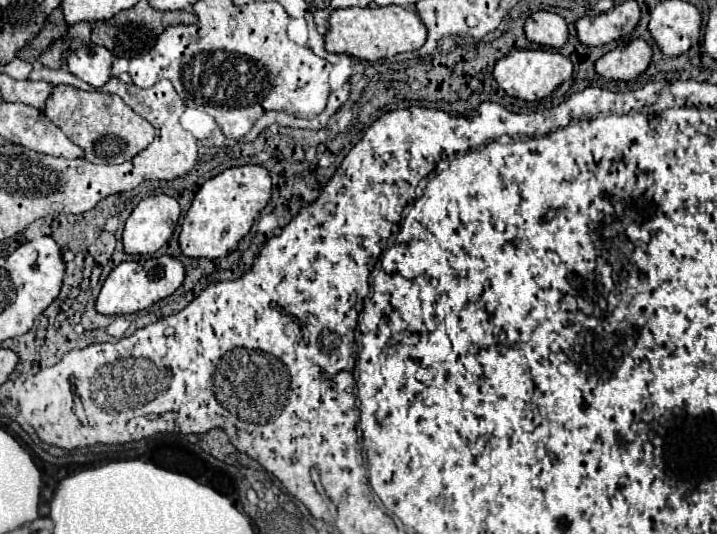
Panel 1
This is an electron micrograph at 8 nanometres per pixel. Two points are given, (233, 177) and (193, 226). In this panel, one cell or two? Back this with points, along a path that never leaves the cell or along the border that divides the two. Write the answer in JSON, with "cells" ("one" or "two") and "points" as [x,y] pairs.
{"cells":"one","points":[[209,208]]}

